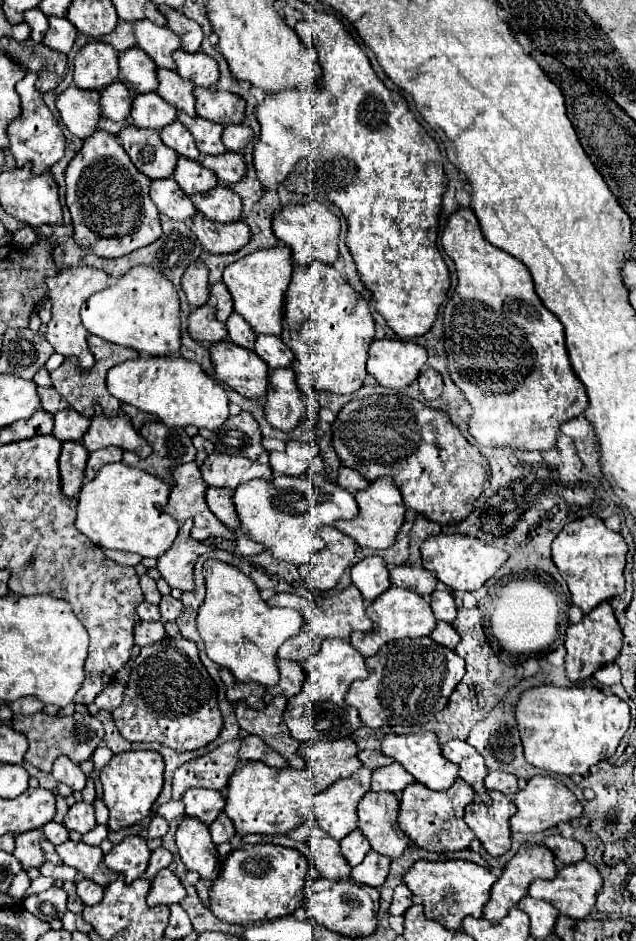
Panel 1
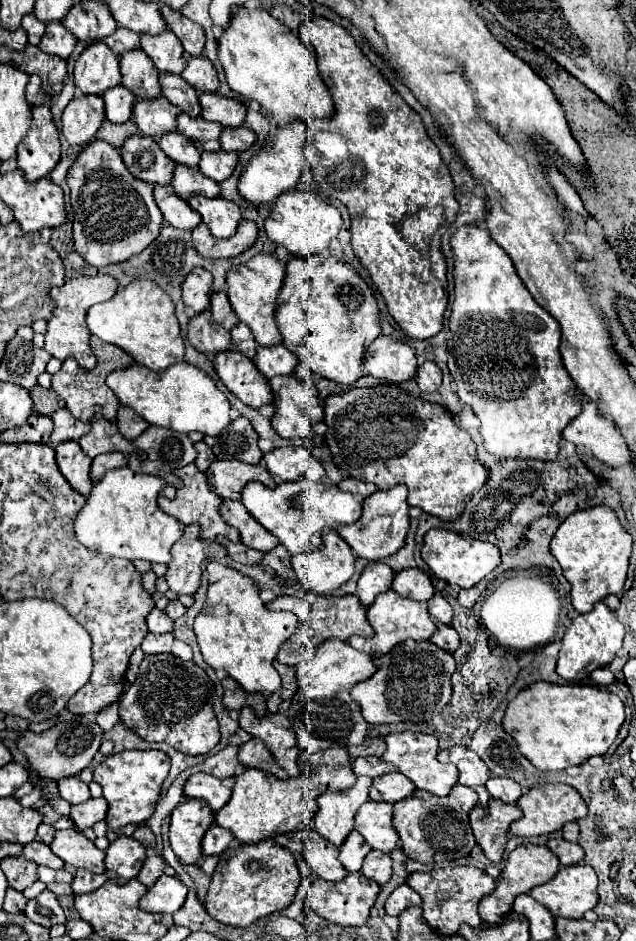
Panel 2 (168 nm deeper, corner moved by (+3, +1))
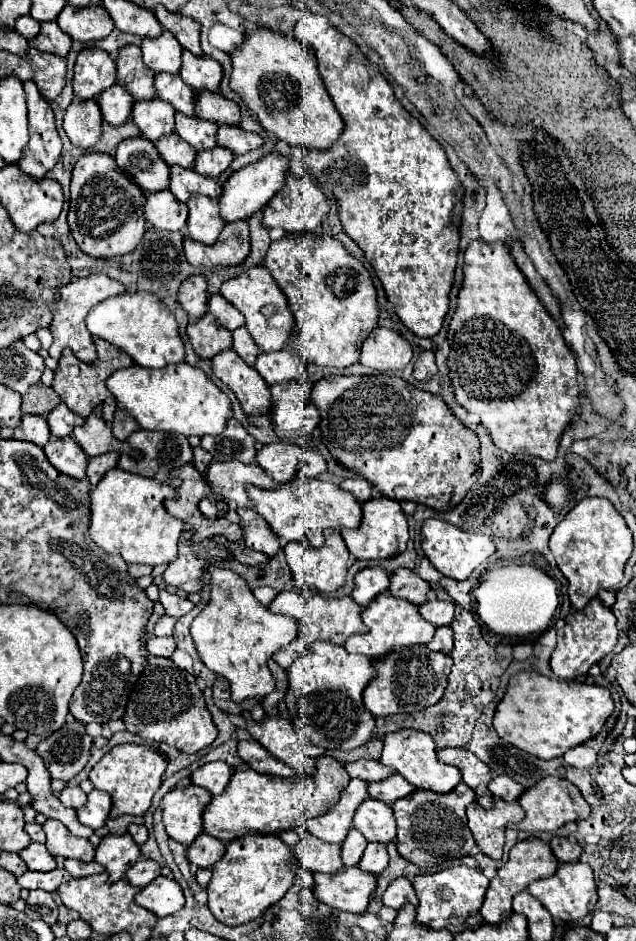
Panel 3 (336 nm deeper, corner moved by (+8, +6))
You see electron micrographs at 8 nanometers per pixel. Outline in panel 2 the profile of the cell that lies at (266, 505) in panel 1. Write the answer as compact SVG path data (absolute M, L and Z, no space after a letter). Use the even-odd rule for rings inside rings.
M305 477L291 483L279 483L275 489L251 481L241 491L241 503L257 523L261 523L273 537L279 539L289 555L321 549L323 527L355 523L361 517L361 503L351 493L345 493L335 485L325 485L321 481L313 483Z

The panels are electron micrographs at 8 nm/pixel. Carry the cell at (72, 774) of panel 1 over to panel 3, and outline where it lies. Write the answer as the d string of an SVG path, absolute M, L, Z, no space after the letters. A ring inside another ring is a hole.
M68 786L60 792L60 802L66 806L66 808L80 808L86 804L86 794L82 792L80 786Z

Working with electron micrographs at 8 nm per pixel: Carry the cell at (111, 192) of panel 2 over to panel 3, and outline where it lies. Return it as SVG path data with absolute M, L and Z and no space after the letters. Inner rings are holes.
M88 152L72 172L68 226L80 250L88 256L110 258L132 252L146 230L144 192L118 170L112 156Z

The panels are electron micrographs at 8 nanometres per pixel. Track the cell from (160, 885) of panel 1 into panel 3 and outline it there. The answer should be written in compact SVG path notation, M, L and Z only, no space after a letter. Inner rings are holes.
M158 876L136 894L136 904L150 910L158 918L170 916L184 906L184 894L174 878Z

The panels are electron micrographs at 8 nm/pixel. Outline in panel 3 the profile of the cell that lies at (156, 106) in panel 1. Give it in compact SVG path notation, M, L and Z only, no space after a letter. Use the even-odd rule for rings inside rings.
M160 98L134 102L132 120L144 138L160 138L174 132L174 108Z

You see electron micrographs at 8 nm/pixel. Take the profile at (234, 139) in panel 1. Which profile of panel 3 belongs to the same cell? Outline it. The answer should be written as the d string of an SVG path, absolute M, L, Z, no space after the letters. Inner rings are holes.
M220 124L220 128L218 128L218 146L228 148L238 156L238 154L246 154L254 148L260 148L262 138L258 134L252 134L252 132L244 132L238 126Z

